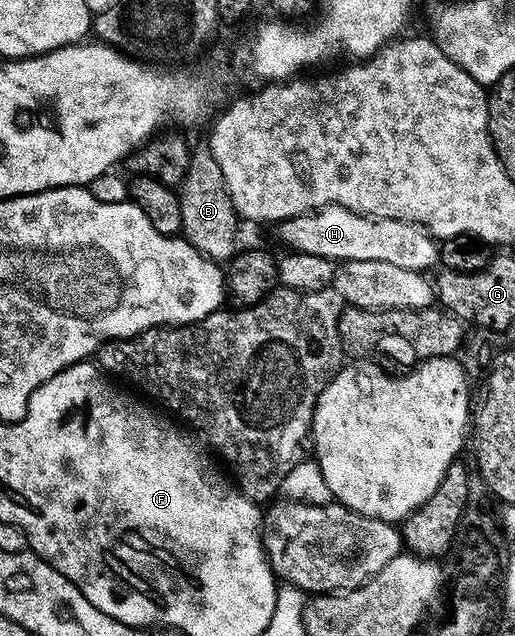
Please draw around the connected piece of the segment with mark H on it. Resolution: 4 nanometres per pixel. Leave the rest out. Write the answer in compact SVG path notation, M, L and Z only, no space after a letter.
M320 207L316 211L307 211L291 219L283 219L280 224L282 239L290 251L316 253L316 257L328 257L335 261L388 261L388 265L400 265L400 269L412 269L429 272L433 263L440 259L440 247L433 235L418 223L409 223L403 219L371 219L368 215L357 215L346 207Z

